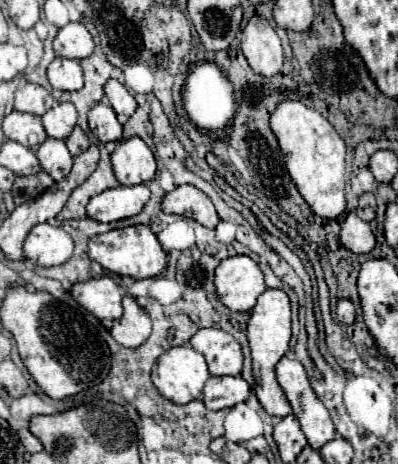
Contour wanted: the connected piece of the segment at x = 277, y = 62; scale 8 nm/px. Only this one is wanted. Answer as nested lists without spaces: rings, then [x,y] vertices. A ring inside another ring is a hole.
[[[253,16],[241,36],[241,50],[255,74],[275,76],[283,66],[283,48],[273,26],[259,16]]]

